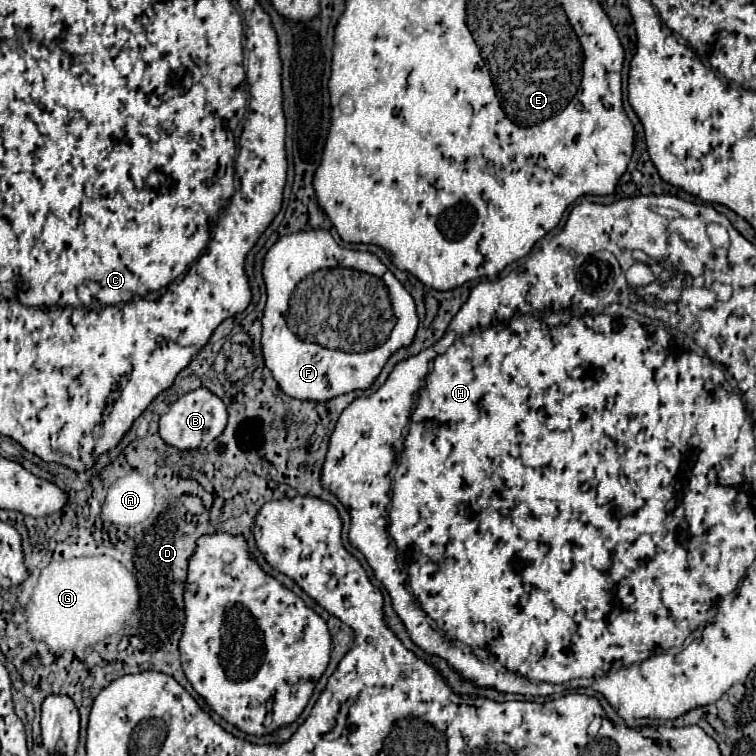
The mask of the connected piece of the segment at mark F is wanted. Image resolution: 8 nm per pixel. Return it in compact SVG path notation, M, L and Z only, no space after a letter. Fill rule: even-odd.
M310 229L310 231L300 231L300 233L292 233L292 235L284 235L280 237L266 253L264 257L264 265L262 265L262 277L266 283L266 307L264 307L264 315L262 315L262 355L264 355L264 363L270 369L272 377L276 379L276 383L280 385L280 389L294 397L294 399L308 399L308 401L328 401L332 397L350 393L350 391L364 391L370 389L372 383L376 381L376 377L380 375L382 367L386 365L386 361L390 359L392 353L396 353L402 347L408 347L414 339L414 333L418 329L418 315L416 315L416 307L414 307L414 299L412 295L406 291L406 287L392 275L392 271L370 251L348 251L342 249L334 237L328 231L322 229ZM328 265L352 265L352 269L364 271L376 277L384 277L384 283L388 285L390 291L390 300L392 309L390 309L390 321L382 319L384 327L380 327L376 321L376 327L366 327L366 349L364 351L343 351L331 350L321 345L304 345L304 341L296 341L296 337L292 337L292 333L288 333L288 325L284 325L284 313L288 311L288 293L292 293L292 289L296 287L296 281L300 281L300 277L306 277L308 273L314 273L320 269L328 269Z

